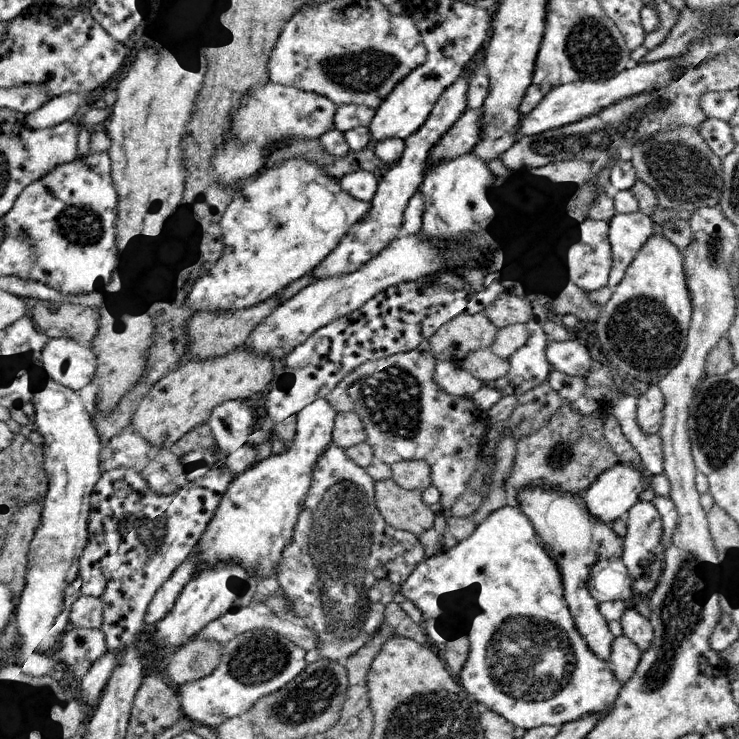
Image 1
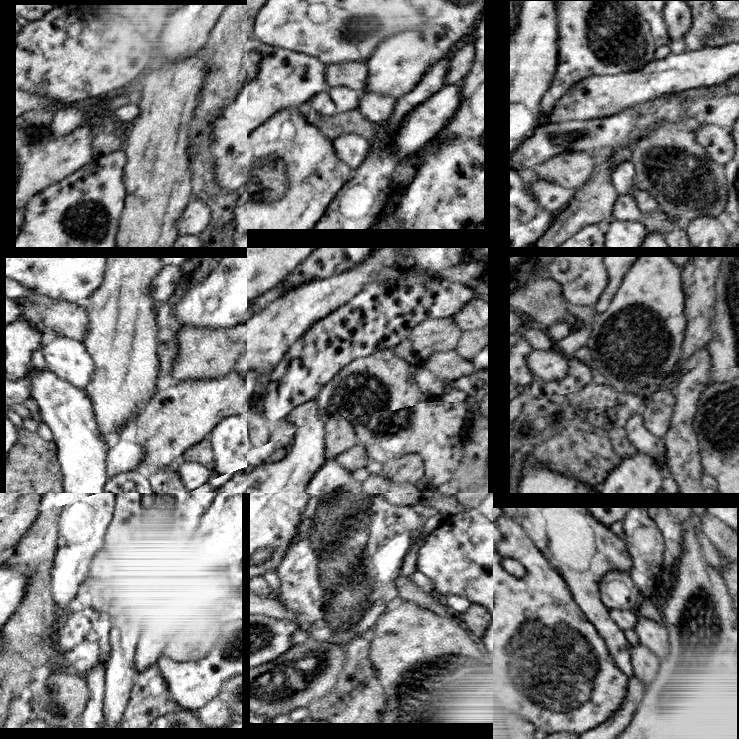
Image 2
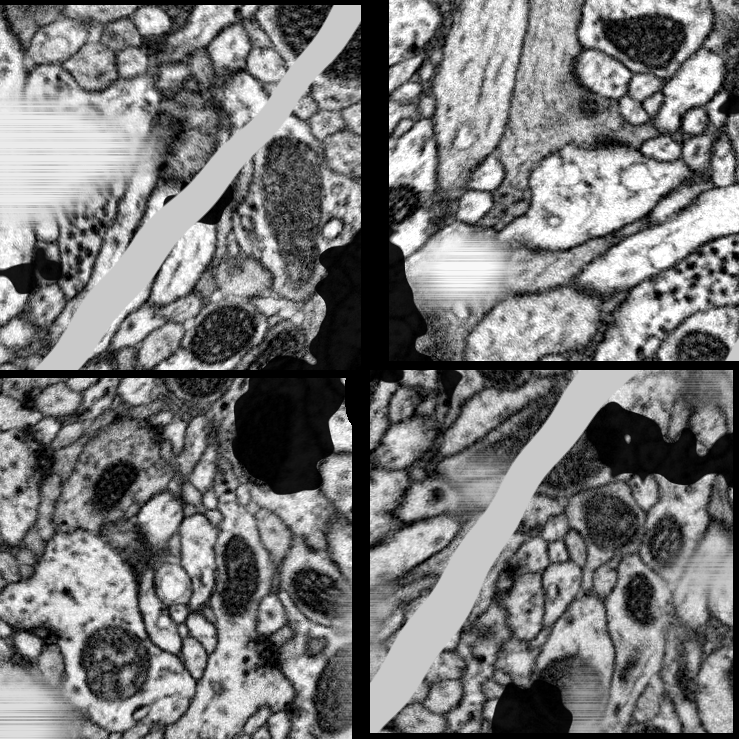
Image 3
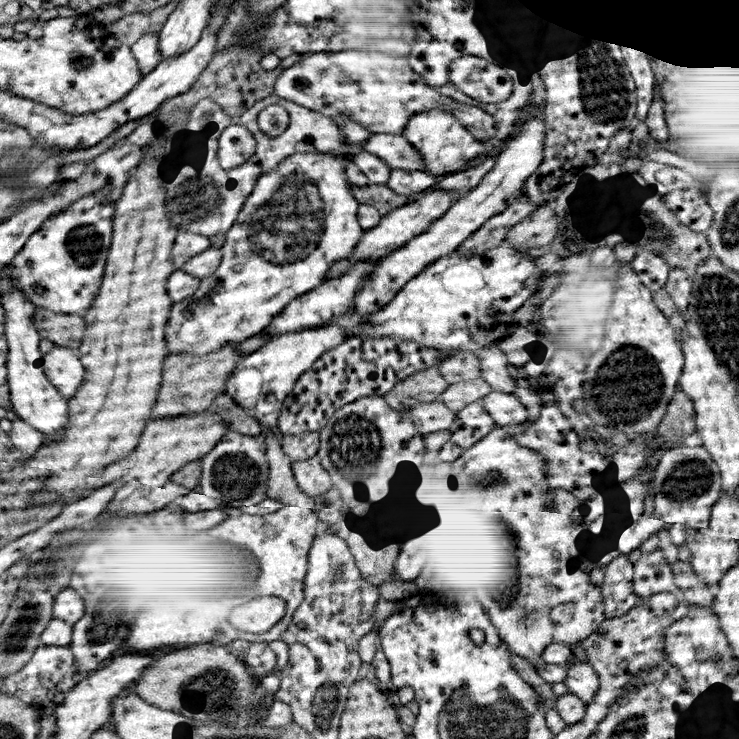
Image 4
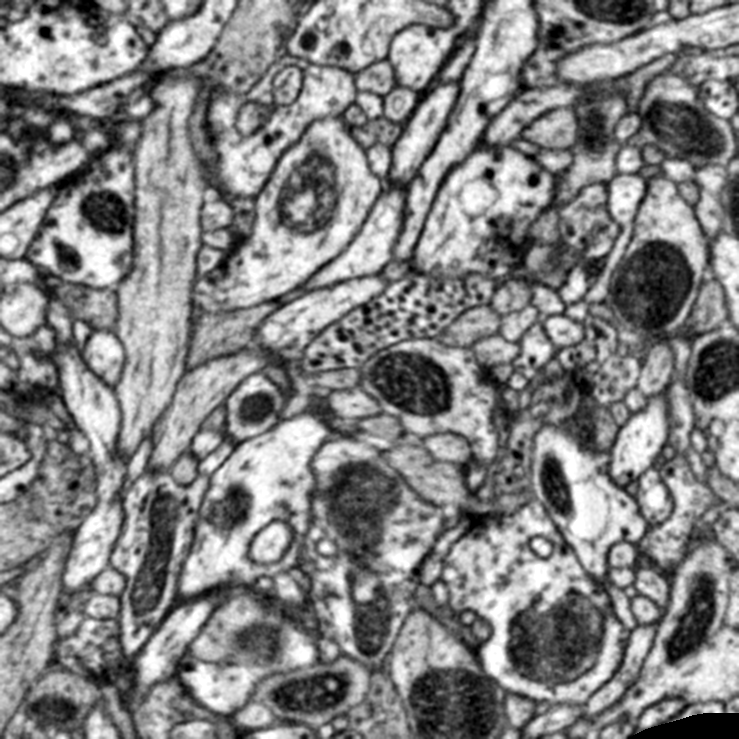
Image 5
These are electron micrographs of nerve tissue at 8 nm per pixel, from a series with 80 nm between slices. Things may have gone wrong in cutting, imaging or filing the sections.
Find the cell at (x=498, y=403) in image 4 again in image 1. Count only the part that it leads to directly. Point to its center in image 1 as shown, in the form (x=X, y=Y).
(x=570, y=357)

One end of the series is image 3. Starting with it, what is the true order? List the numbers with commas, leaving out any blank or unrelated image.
3, 1, 2, 5, 4

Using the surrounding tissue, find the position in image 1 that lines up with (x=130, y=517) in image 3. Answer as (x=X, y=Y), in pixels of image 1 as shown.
(x=573, y=498)

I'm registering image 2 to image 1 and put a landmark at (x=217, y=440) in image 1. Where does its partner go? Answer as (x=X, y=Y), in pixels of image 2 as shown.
(x=219, y=452)

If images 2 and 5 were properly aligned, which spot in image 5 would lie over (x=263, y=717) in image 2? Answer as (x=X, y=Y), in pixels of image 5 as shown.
(x=308, y=728)

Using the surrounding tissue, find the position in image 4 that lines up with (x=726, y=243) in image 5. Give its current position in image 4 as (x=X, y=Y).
(x=700, y=361)

